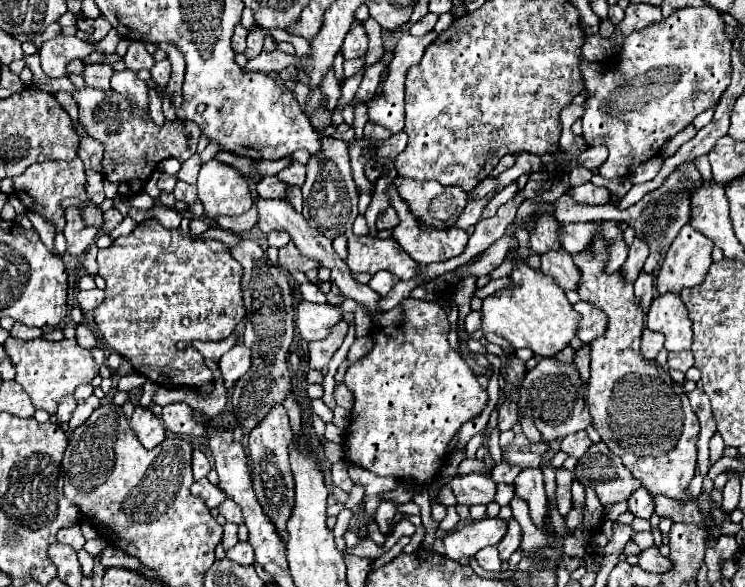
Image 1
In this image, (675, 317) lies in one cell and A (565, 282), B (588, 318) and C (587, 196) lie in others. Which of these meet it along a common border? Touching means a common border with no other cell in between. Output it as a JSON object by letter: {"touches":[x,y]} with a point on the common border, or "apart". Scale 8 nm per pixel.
{"A":"apart","B":"apart","C":"apart"}

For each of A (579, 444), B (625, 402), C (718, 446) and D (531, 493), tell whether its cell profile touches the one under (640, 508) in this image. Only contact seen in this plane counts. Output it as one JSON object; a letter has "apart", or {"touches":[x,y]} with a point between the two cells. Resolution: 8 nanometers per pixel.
{"A":"apart","B":{"touches":[647,490]},"C":"apart","D":"apart"}

